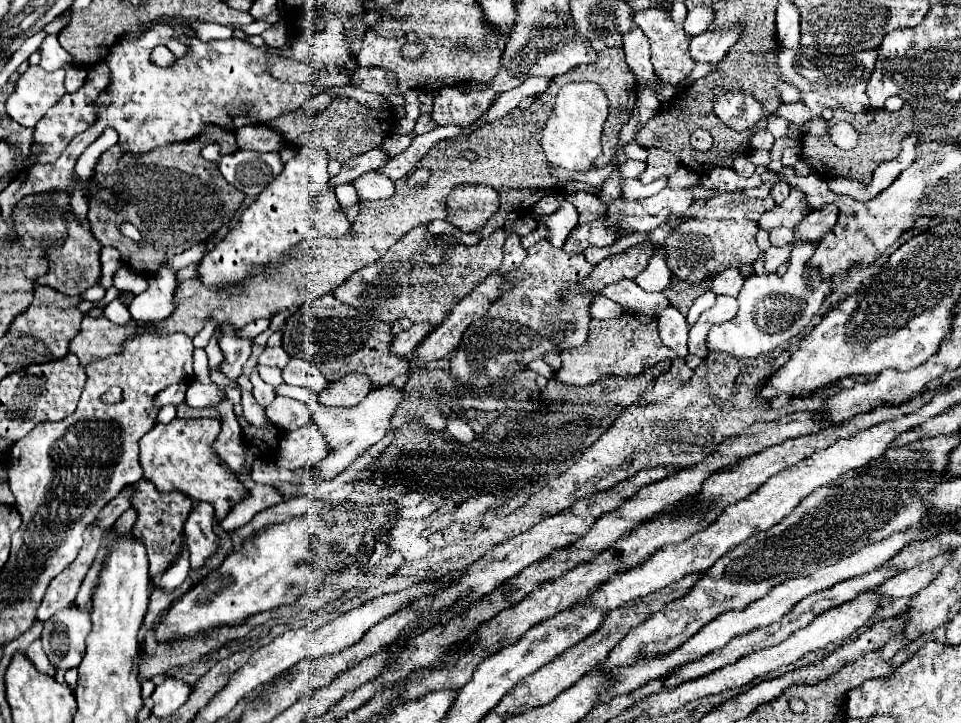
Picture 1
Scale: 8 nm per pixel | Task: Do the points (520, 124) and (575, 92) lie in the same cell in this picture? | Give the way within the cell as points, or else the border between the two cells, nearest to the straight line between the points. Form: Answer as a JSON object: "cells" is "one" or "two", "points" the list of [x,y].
{"cells":"two","points":[[547,162],[540,143],[538,143],[540,131],[546,127],[546,121],[552,115],[558,89],[563,84],[580,83]]}

